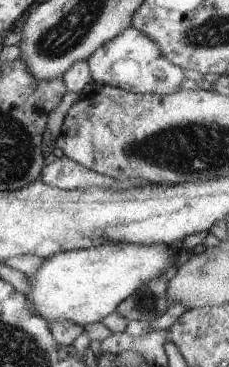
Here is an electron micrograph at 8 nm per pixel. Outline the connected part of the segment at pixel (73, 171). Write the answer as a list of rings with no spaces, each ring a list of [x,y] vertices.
[[[65,156],[46,165],[42,169],[41,175],[41,181],[45,185],[62,190],[91,189],[93,186],[104,188],[118,187],[114,179],[84,168]]]

